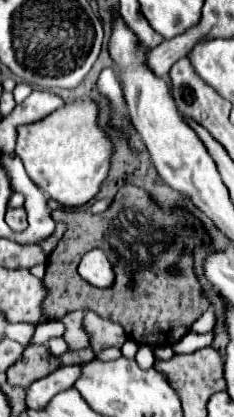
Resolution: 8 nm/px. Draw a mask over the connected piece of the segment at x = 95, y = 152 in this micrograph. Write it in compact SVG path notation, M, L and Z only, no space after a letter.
M69 102L39 122L19 126L17 132L17 156L23 160L27 176L55 202L83 206L99 194L111 166L113 142L99 128L99 106L95 102Z

